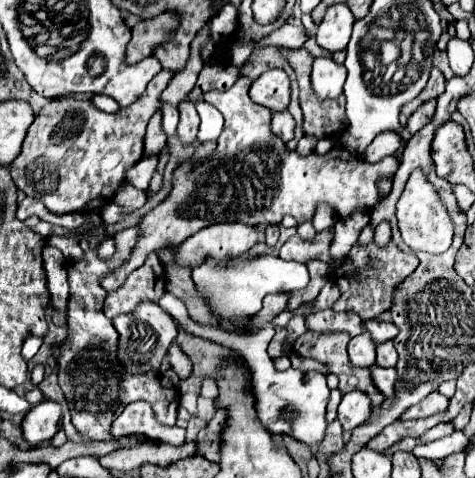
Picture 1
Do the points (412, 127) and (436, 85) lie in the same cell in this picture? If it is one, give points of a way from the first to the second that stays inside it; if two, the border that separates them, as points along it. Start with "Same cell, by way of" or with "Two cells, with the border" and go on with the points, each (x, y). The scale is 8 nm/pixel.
Two cells, with the border (405, 127), (407, 123), (407, 118), (417, 108), (419, 108), (419, 106), (422, 106), (425, 102), (428, 102), (429, 100), (436, 99)

